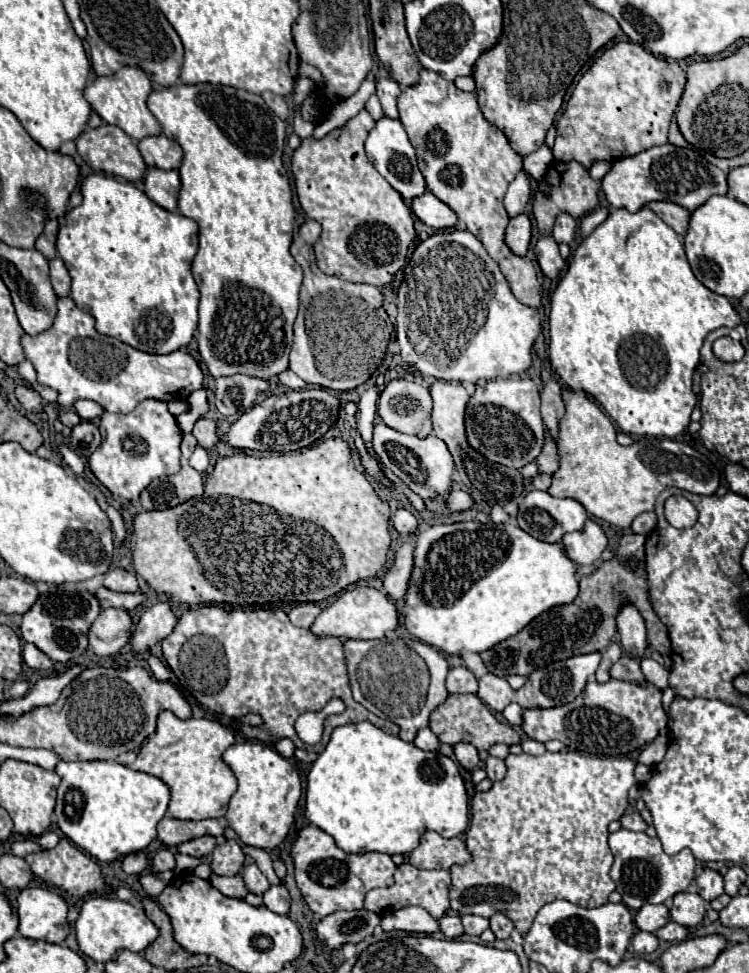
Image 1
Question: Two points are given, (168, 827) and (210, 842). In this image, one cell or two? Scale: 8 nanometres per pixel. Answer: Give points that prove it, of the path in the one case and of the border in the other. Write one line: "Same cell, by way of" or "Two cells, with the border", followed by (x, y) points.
Two cells, with the border (175, 850), (178, 848), (178, 845), (196, 839), (196, 837), (203, 837), (204, 835), (212, 835), (218, 841)

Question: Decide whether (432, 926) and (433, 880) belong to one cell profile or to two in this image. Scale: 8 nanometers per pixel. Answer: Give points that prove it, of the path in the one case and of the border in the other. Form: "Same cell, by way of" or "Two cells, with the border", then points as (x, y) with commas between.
Two cells, with the border (381, 916), (396, 912), (404, 907), (420, 906), (426, 909), (434, 919), (438, 920)

